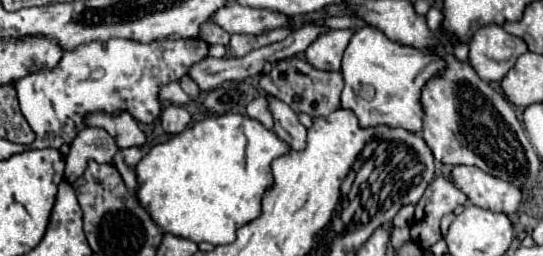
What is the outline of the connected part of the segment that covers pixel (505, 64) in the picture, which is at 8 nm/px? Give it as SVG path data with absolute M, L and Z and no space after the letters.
M497 24L479 28L469 40L469 64L485 82L499 82L525 52L527 44Z

